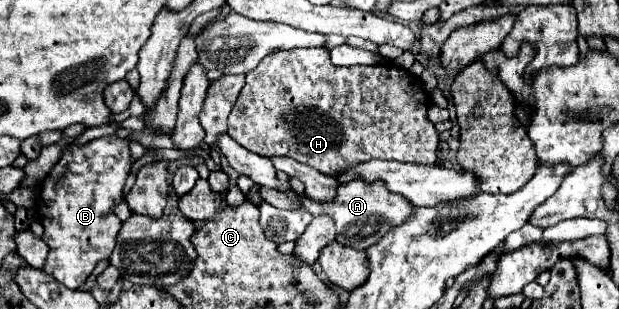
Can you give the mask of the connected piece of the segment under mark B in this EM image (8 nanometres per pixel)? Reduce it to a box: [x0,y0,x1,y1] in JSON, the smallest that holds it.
[38,136,130,290]

